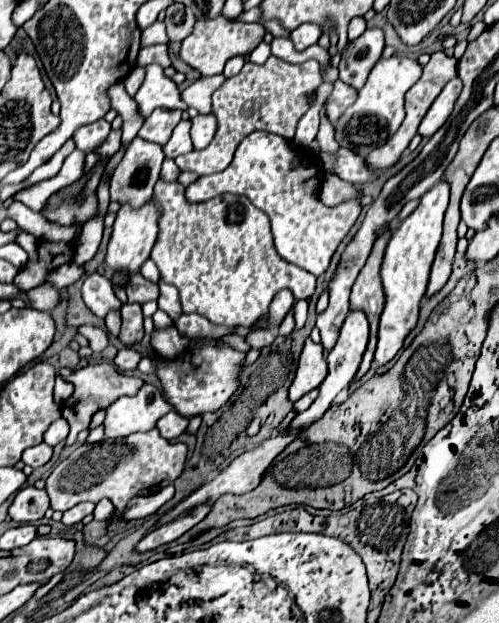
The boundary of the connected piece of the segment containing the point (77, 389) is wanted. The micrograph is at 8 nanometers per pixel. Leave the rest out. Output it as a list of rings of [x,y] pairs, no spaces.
[[[96,363],[96,365],[86,365],[84,369],[80,371],[74,371],[72,375],[64,377],[64,381],[72,383],[74,385],[74,393],[62,403],[62,417],[68,421],[70,425],[70,433],[66,437],[66,445],[72,445],[76,443],[76,437],[80,431],[84,431],[92,419],[92,415],[100,409],[106,409],[108,405],[112,405],[118,397],[122,395],[132,395],[140,389],[140,385],[144,383],[142,379],[138,377],[128,377],[128,375],[122,375],[114,369],[114,365],[110,363]]]

